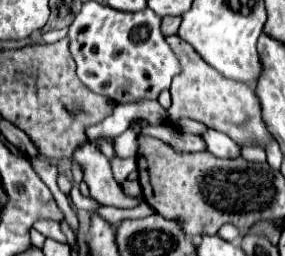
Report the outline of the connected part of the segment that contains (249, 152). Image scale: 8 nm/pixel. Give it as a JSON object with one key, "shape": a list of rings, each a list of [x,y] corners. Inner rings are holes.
{"shape":[[[242,147],[242,157],[248,161],[256,161],[256,163],[264,163],[266,161],[266,151],[260,147]]]}

